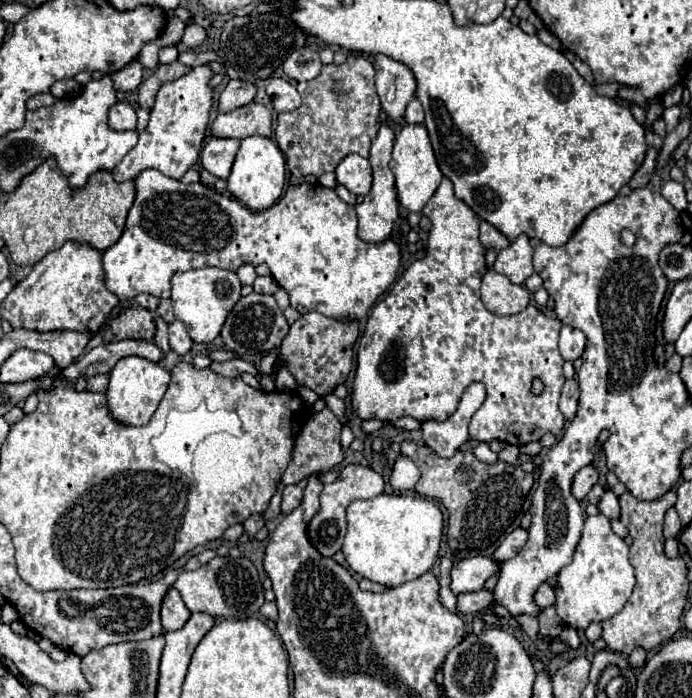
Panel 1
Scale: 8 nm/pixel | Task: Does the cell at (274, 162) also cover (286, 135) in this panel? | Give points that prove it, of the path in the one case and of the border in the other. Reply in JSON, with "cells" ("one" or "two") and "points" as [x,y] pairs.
{"cells":"two","points":[[276,142],[278,144],[278,147],[281,149],[282,155],[285,157],[286,171],[288,171],[289,176]]}

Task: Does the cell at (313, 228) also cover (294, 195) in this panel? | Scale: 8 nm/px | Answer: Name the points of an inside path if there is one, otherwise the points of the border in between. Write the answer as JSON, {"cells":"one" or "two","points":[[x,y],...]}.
{"cells":"one","points":[[311,208]]}

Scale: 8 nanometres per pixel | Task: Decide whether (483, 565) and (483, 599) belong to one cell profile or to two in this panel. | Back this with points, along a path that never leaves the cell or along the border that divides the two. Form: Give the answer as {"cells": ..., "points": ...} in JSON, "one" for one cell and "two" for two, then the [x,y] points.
{"cells":"two","points":[[454,598],[467,592],[476,592],[477,590],[481,590],[481,588],[484,587]]}

